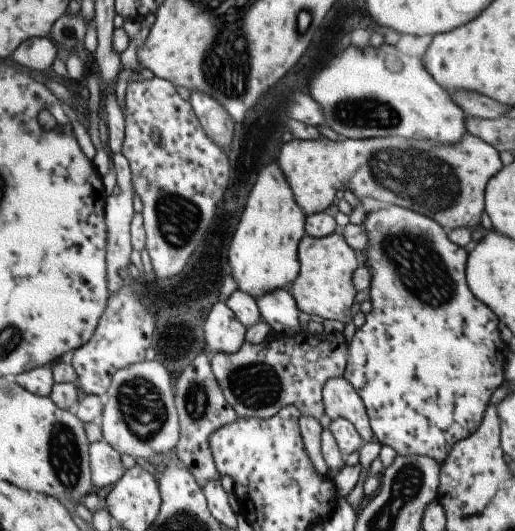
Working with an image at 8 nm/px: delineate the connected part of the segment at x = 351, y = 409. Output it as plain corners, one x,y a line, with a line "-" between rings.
343,376
328,378
322,386
321,398
323,412
330,420
336,420
336,418
348,420
356,428
363,443
374,439
364,404

